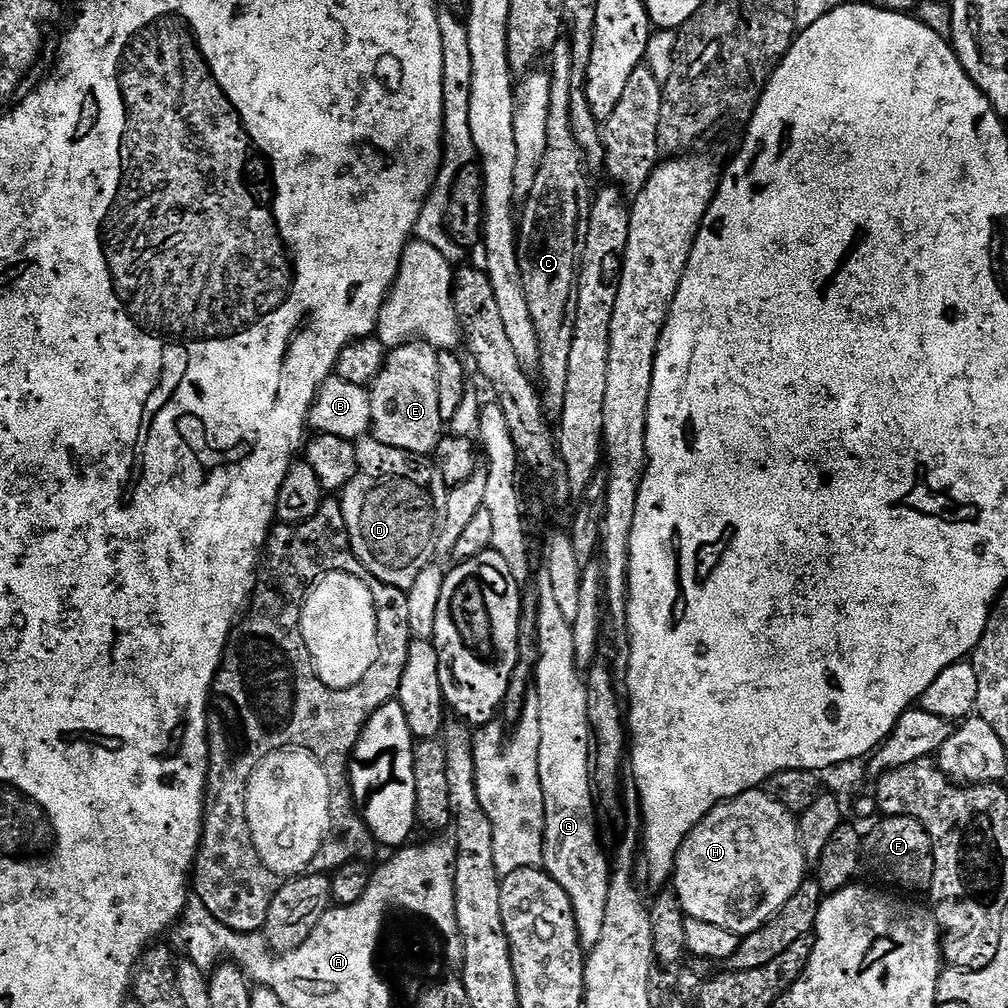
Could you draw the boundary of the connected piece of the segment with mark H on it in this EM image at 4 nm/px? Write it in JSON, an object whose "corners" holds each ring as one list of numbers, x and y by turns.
{"corners":[[753,790,744,792,741,796,735,796,732,800,725,800,714,810,710,810,710,814,706,814,706,818,702,818,702,822,698,822,698,826,694,826,694,830,690,830,690,834,682,842,676,855,674,891,687,919,701,920,702,922,710,922,714,926,722,926,722,930,730,930,743,938,761,928,772,916,776,916,782,910,782,906,786,906,786,902,790,898,794,898,794,894,804,885,806,879,804,867,806,867,806,861,800,845,800,825,797,817,788,812,786,806,782,806,782,802,778,802,768,791]]}

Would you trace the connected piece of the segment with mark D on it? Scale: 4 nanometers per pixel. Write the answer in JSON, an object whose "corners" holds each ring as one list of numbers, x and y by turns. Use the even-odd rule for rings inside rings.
{"corners":[[371,434,361,436,355,445,356,473,339,497,352,553,358,562,362,562,365,572,374,574,374,578,390,586,406,590,414,586,418,574,422,574,437,555,436,534,440,531,440,521,444,519,448,484,428,456,415,456,412,452,386,446,386,442,378,442]]}

